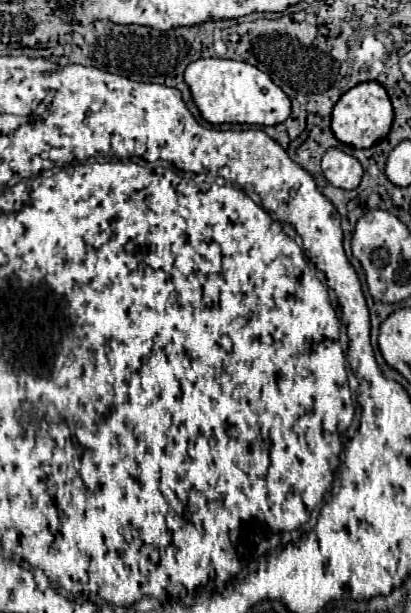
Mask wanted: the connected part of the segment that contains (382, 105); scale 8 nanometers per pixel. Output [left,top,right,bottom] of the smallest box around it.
[332,82,394,148]

